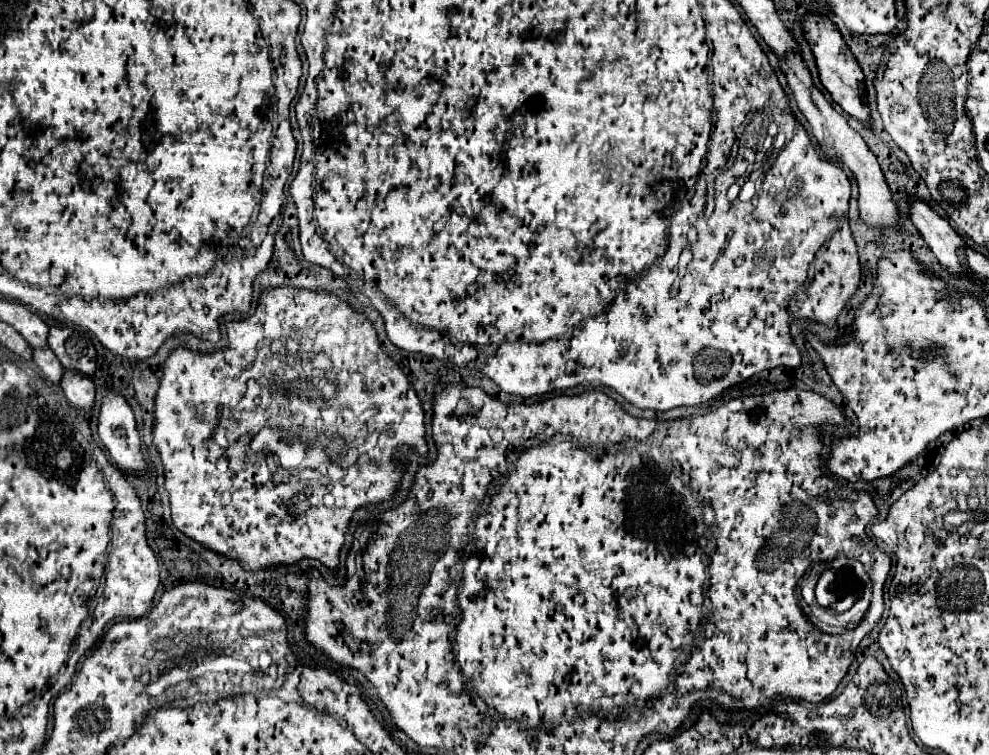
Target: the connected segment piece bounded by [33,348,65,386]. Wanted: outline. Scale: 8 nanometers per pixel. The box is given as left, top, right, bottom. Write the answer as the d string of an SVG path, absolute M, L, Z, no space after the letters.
M33 350L33 362L41 368L41 372L47 376L49 382L53 382L55 386L61 386L63 380L63 366L57 360L57 356L53 354L53 350Z

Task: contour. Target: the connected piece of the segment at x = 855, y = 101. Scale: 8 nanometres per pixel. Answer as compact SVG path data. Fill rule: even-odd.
M803 18L803 28L805 28L805 38L811 44L811 50L817 58L817 68L819 68L819 78L823 86L829 90L831 98L855 120L859 120L863 126L871 126L871 114L869 114L869 104L865 100L865 76L847 48L845 40L841 38L837 26L827 20L827 18Z

